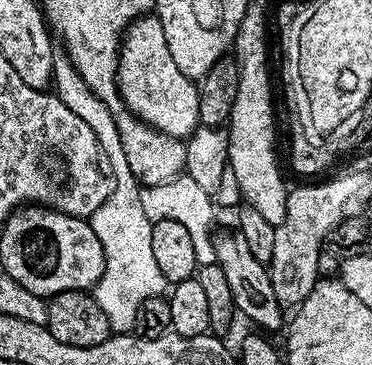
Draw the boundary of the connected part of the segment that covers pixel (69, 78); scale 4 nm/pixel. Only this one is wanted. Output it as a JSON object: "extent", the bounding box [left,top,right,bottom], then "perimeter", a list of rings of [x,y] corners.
{"extent":[52,50,159,334],"perimeter":[[[57,50],[53,53],[52,83],[55,85],[55,95],[63,102],[63,106],[67,106],[67,110],[71,110],[71,114],[79,114],[79,118],[83,118],[87,128],[92,130],[98,145],[101,147],[104,159],[111,169],[111,175],[114,179],[111,194],[107,198],[107,202],[103,202],[103,206],[99,206],[99,210],[95,210],[91,217],[95,238],[99,238],[105,251],[105,269],[97,285],[92,288],[91,295],[97,299],[99,306],[103,306],[103,314],[107,314],[110,329],[117,334],[129,334],[133,332],[135,314],[139,314],[139,306],[143,306],[143,302],[147,298],[156,296],[159,292],[159,288],[157,288],[157,284],[159,285],[159,265],[156,264],[155,254],[151,250],[151,230],[154,224],[149,221],[147,214],[143,211],[142,185],[138,184],[137,179],[131,174],[131,166],[127,166],[127,158],[123,154],[119,130],[115,126],[115,118],[111,114],[111,110],[89,89],[87,82],[83,82],[83,78],[75,70],[73,63],[69,61],[69,55],[63,50]]]}

